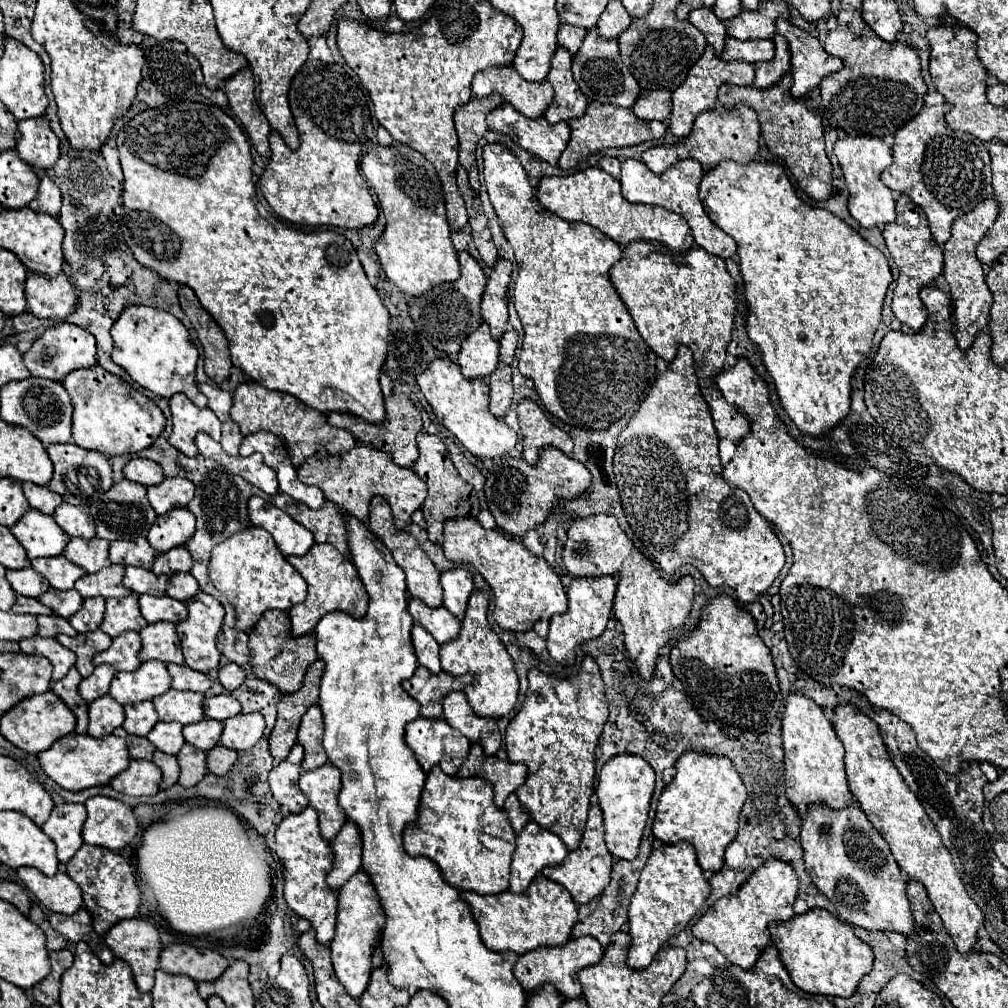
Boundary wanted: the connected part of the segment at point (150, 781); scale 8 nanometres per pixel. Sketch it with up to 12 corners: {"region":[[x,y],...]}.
{"region":[[131,759],[109,785],[125,795],[157,795],[161,769]]}

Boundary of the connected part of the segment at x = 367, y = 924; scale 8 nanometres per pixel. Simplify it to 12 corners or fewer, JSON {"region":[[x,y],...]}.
{"region":[[365,871],[339,889],[335,975],[351,997],[371,979],[385,911]]}

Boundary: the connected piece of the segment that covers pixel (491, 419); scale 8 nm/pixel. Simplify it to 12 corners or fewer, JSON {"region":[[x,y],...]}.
{"region":[[447,357],[417,375],[437,419],[475,457],[517,433],[489,411],[485,379]]}

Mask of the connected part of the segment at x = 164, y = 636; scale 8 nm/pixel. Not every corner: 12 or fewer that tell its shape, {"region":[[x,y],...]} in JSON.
{"region":[[149,623],[139,631],[141,661],[183,665],[175,623]]}

